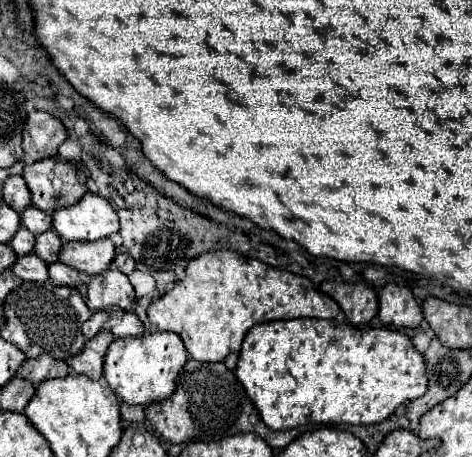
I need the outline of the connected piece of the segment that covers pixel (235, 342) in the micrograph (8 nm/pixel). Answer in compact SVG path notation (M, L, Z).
M218 250L206 252L186 266L186 276L174 284L170 292L166 292L160 300L152 302L148 308L148 320L158 326L158 330L172 330L176 332L188 350L188 354L198 362L222 362L230 352L240 352L240 344L246 332L262 322L272 320L288 320L288 318L336 318L340 312L338 304L318 292L314 284L304 278L296 276L286 270L272 268L260 260L246 258L238 252Z

